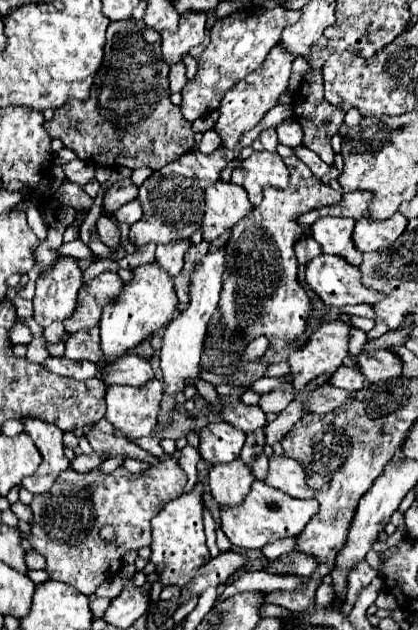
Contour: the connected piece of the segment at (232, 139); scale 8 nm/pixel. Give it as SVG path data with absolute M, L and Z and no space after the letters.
M277 44L275 48L271 48L269 56L265 58L265 62L255 72L245 76L245 80L239 80L225 94L225 98L221 100L221 106L219 106L219 120L217 120L217 126L215 126L215 130L223 138L223 146L235 148L241 134L251 130L253 126L257 126L259 120L263 118L263 114L277 104L279 96L287 90L287 82L289 82L289 76L291 76L291 64L293 64L291 52L287 52L281 44Z

